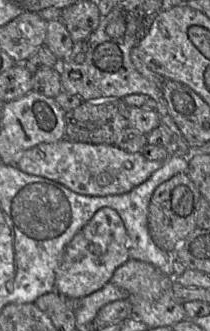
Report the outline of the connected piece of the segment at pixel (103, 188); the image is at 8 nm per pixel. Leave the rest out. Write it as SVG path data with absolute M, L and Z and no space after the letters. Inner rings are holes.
M61 139L40 143L19 155L16 167L21 171L48 178L70 190L87 196L124 194L145 182L161 168L164 160L149 160L142 152L131 153L116 145L88 144Z

